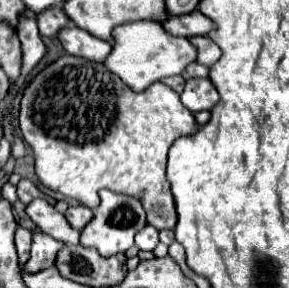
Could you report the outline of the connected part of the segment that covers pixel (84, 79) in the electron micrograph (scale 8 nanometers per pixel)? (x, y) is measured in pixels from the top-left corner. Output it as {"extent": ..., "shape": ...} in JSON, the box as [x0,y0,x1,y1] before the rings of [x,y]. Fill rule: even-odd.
{"extent":[18,57,198,229],"shape":[[[60,57],[58,61],[54,61],[50,67],[46,67],[42,73],[38,73],[24,89],[24,95],[22,95],[22,101],[20,101],[20,117],[18,117],[18,125],[20,125],[20,131],[22,131],[22,139],[30,145],[32,149],[32,155],[34,155],[34,161],[36,161],[36,175],[38,179],[42,181],[42,185],[46,185],[48,189],[56,191],[56,193],[62,193],[64,197],[72,197],[76,199],[78,203],[90,207],[90,209],[96,209],[100,199],[98,199],[98,191],[100,189],[112,189],[114,193],[120,193],[120,195],[130,195],[130,197],[136,197],[144,203],[144,209],[146,209],[146,219],[148,219],[148,225],[156,227],[156,229],[174,229],[176,225],[176,203],[174,203],[174,197],[172,197],[172,191],[170,191],[170,183],[166,179],[166,155],[168,155],[168,149],[170,145],[178,139],[178,137],[184,137],[184,135],[194,135],[198,131],[198,125],[196,125],[196,119],[194,115],[182,105],[180,101],[180,95],[176,91],[172,91],[170,87],[162,85],[162,83],[154,83],[150,85],[146,91],[142,93],[136,93],[132,89],[128,89],[124,85],[124,81],[120,81],[120,77],[116,77],[114,73],[110,73],[106,69],[104,63],[96,65],[94,61],[84,61],[82,57]]]}

